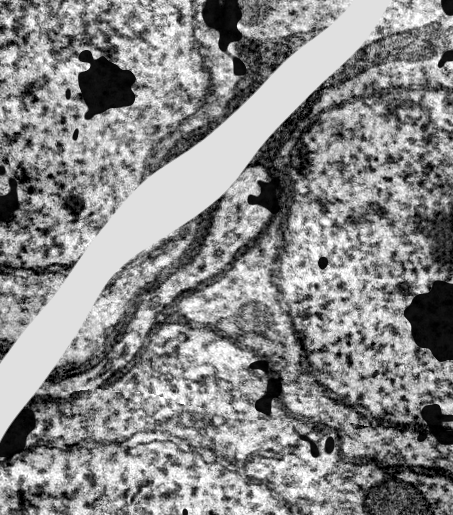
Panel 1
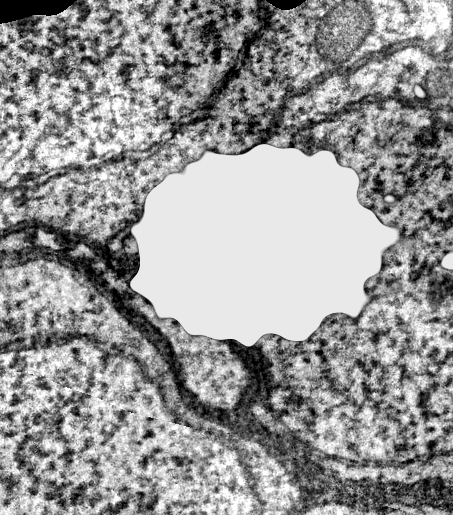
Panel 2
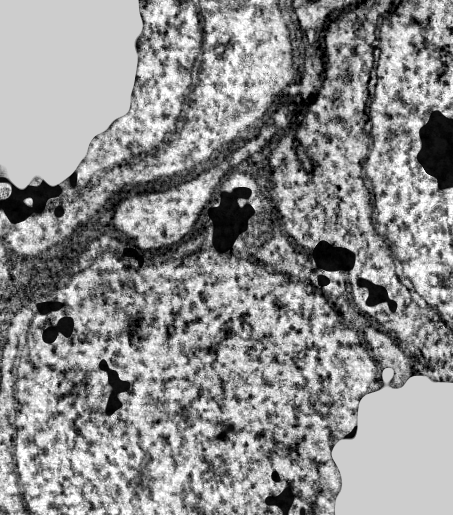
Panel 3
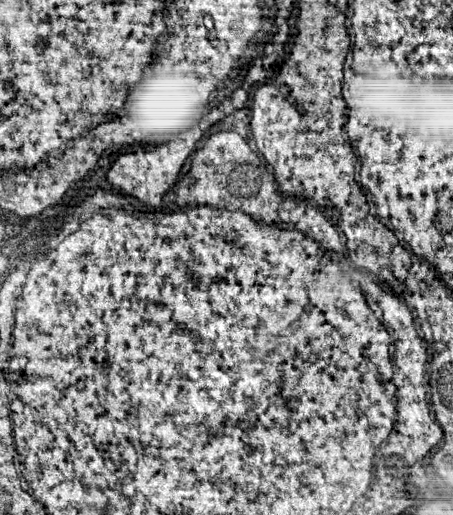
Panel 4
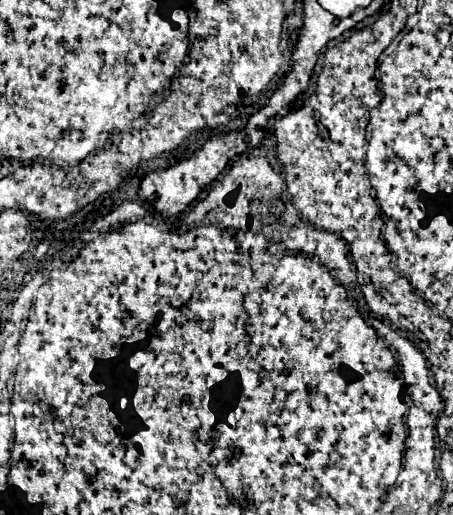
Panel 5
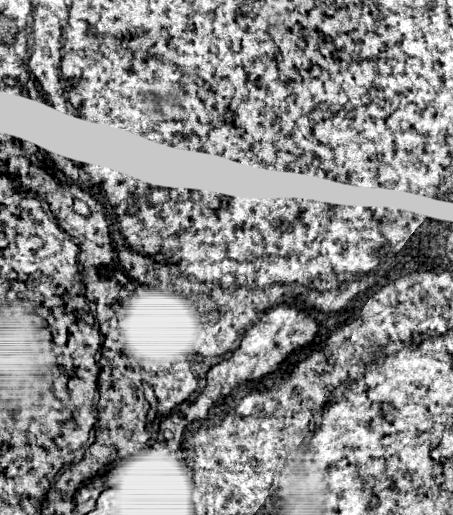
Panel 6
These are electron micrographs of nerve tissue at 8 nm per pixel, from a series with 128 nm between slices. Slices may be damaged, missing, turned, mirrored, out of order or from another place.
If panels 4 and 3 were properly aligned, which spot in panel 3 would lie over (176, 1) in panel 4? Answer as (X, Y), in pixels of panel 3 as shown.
(197, 39)

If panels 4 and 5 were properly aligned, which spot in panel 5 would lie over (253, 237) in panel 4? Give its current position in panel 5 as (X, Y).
(270, 268)

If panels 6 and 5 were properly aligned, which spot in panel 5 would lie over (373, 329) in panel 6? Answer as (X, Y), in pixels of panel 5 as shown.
(104, 156)

